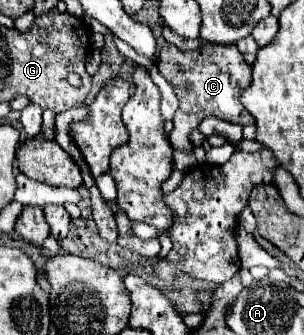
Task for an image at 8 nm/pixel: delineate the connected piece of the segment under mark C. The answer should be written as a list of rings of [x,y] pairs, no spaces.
[[[165,43],[157,69],[173,85],[179,99],[177,117],[173,119],[173,131],[169,135],[173,149],[189,153],[193,149],[193,145],[189,145],[189,135],[205,117],[217,117],[239,125],[255,123],[255,117],[239,101],[239,91],[251,83],[251,67],[235,45],[203,43],[199,51],[181,51],[175,45]]]

